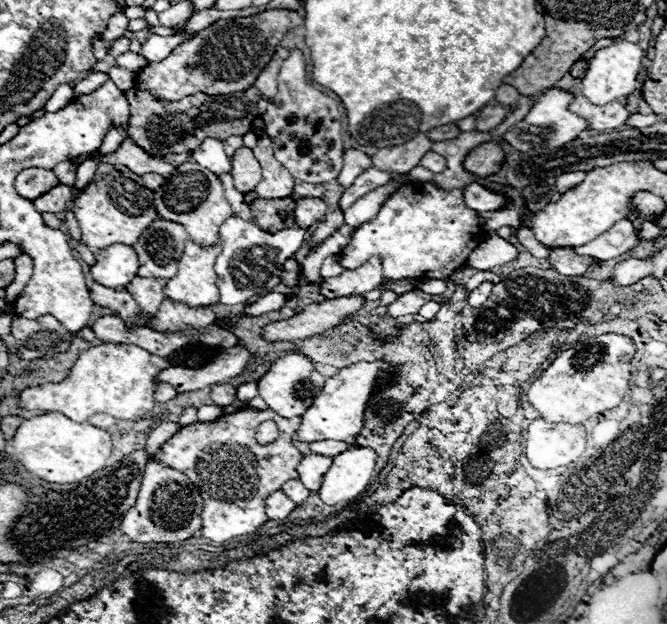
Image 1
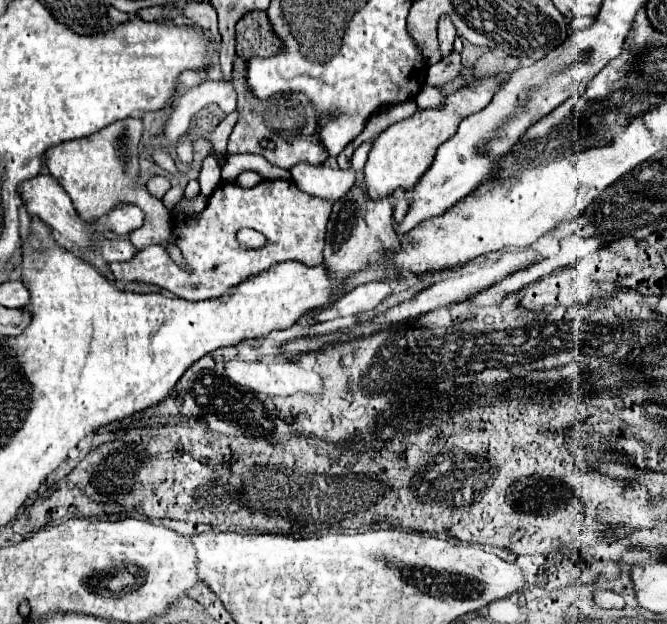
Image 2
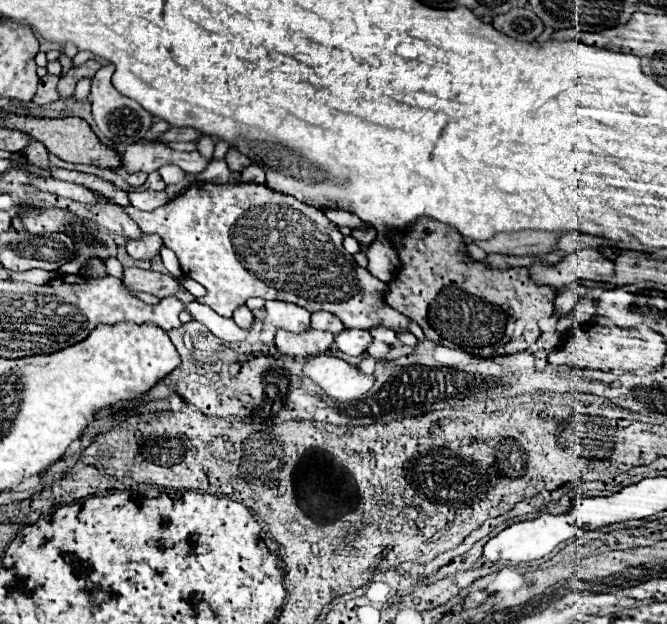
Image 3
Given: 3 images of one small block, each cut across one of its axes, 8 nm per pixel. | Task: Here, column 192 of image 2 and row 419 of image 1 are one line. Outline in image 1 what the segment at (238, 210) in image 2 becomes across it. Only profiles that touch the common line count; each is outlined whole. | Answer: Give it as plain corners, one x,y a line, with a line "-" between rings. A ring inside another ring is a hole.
240,408
238,412
220,416
212,422
196,422
180,428
172,440
164,442
154,460
184,472
196,484
204,500
200,536
224,542
258,530
268,520
264,500
280,490
284,482
298,478
296,466
300,464
302,454
292,444
298,426
300,416
282,418
270,408
258,412
-
266,420
274,420
280,434
274,442
262,446
256,442
256,428

